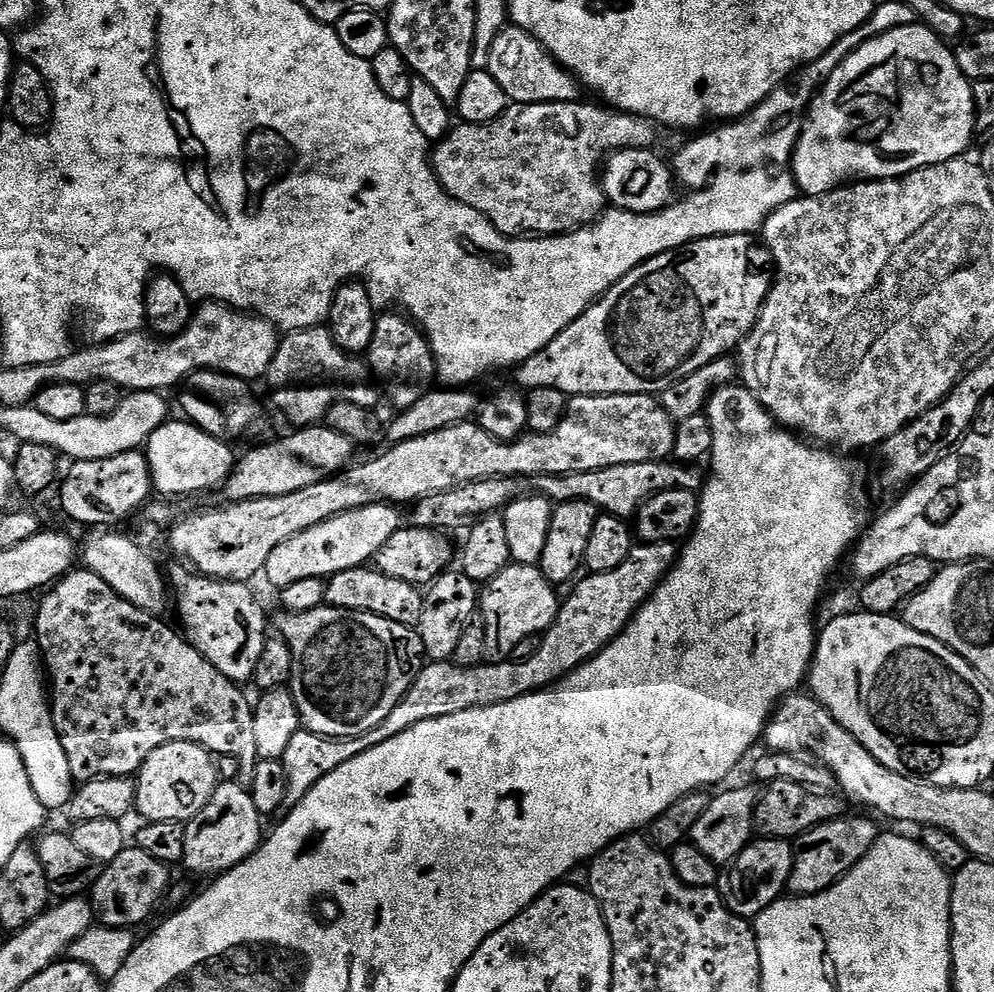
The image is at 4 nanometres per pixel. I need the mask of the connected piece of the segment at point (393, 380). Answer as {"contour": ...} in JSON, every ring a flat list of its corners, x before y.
{"contour":[[404,314,377,315,366,364,377,381,388,380,388,396,396,410,414,406,414,402,418,402,418,398,422,398,429,385,436,380,436,360,432,357,432,348,420,325]]}

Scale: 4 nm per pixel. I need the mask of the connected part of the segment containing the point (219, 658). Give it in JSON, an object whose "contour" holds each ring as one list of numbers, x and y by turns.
{"contour":[[176,566,180,568,167,569,166,580,170,585,170,596,176,599,176,612,180,615,179,627,182,629,183,635,186,637,188,643,193,644,193,646,198,650,198,654,202,654,202,658,206,658,206,662,210,662,210,666,214,666,214,670,218,670,218,674,222,674,226,678,230,678,238,685,244,686,252,680,252,675,254,674,254,666,258,666,258,657,262,654,262,646,264,645,266,637,270,632,270,624,264,621,264,608,262,605,256,601,256,596,254,593,248,589,249,585,247,583,241,582,239,580,215,580,212,576,201,576,199,572,187,567,187,566]]}

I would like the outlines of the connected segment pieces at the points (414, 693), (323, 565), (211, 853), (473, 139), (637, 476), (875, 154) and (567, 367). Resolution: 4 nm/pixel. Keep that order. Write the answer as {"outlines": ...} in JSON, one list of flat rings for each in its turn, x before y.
{"outlines":[[[637,543,630,550,630,558,626,558,626,562,622,562,622,566,616,567,615,570,591,573,584,582,575,587,574,592,562,601,554,622,548,627,548,631,540,636,538,650,534,650,534,654,530,654,530,658,517,661,509,658,485,662,477,664,475,668,463,668,446,660,428,662,416,675,416,681,410,686,410,690,402,698,402,702,398,702,398,706,394,706,394,710,390,710,386,722,382,722,374,730,350,738,323,736,307,730,294,734,294,738,286,746,286,754,283,759,286,766,284,808,291,810,298,802,302,802,302,798,306,798,306,794,310,794,310,790,314,790,314,786,318,786,318,782,322,782,322,778,326,778,326,774,330,774,330,770,338,770,338,766,342,766,342,762,350,762,350,758,402,734,402,730,410,730,410,726,418,726,418,722,446,718,446,714,462,714,462,710,471,708,510,702,510,698,522,698,531,692,543,692,545,688,551,688,553,684,557,684,565,676,570,675,578,666,582,666,588,660,593,660,610,641,618,638,620,631,631,622,638,609,651,598,653,590,664,581,677,559,678,548,675,543]],[[371,504,358,510,350,510,346,514,338,514,318,526,310,526,310,530,302,530,294,538,282,542,282,546,274,546,274,554,266,558,266,566,262,573,263,579,268,579,276,590,290,586,290,582,302,582,302,578,331,578,342,570,365,567,375,556,382,546,386,546,386,541,390,539,390,534,394,534,402,527,402,520,395,507,390,504]],[[217,783,214,794,210,794,210,802,202,806,193,820,184,824,186,854,182,861,183,867,188,867,196,876,207,878,215,878,236,868,243,860,250,859,260,847,260,823,262,817,258,806,254,806,251,791,237,783]],[[600,102,584,103,512,104,494,122,457,123,430,152,438,182,455,200,478,210,509,238,560,236,595,224,606,211,602,183,606,154,622,148,655,149,658,128,644,116,617,112]],[[671,459,651,460,650,462,630,462,626,466,606,466,602,470,582,470,574,474,554,474,553,476,533,476,530,484,533,493,545,496,551,500,553,505,562,502,590,502,601,513,610,516,623,516,625,518,635,517,636,511,641,508,654,494,662,494,666,490,690,490,699,493,706,483,705,473,700,473,701,469,696,466,689,466]],[[913,26,910,28,895,28,886,34,876,36,873,40,866,41,850,58,830,74,816,97,812,100,812,105,808,108,808,115,804,117,804,129,800,132,800,137,796,143,796,149,792,155,792,177,796,179,796,187,805,196,825,196,834,189,847,185,857,178,864,180,894,180,902,176,909,176,911,172,916,172,920,168,929,168,935,164,941,164,947,160,954,160,965,155,964,152,971,142,972,136,976,132,976,111,974,110,974,98,972,97,972,86,968,79,958,70,956,53,945,41,941,40,936,33,923,26]],[[742,234,711,236,701,240,691,240,683,248,676,248,673,252,663,252,654,258,643,260,637,268,630,270,630,274,623,276,610,291,605,292,596,303,587,308,578,319,570,322,570,326,566,326,566,330,562,330,562,334,558,334,558,338,554,338,554,342,550,342,550,346,538,350,538,354,534,354,530,358,526,358,526,362,516,365,514,375,516,375,517,381,515,380,515,383,528,392,562,390,569,398,573,396,609,396,610,394,647,396,664,392,666,386,686,378,686,374,694,374,694,370,702,370,702,366,714,362,719,356,729,355,752,331,752,327,760,317,760,307,764,305,764,299,767,298,774,279,773,273,769,269,768,272,764,269,770,264,769,253,759,243,752,244,752,240,751,235,743,236]]]}

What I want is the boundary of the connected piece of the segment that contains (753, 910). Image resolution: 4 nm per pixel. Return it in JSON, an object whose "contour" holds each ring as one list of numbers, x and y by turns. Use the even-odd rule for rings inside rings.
{"contour":[[753,839,729,864,720,868,718,891,731,912,745,918,762,914,785,895,792,873,793,845,786,840]]}

